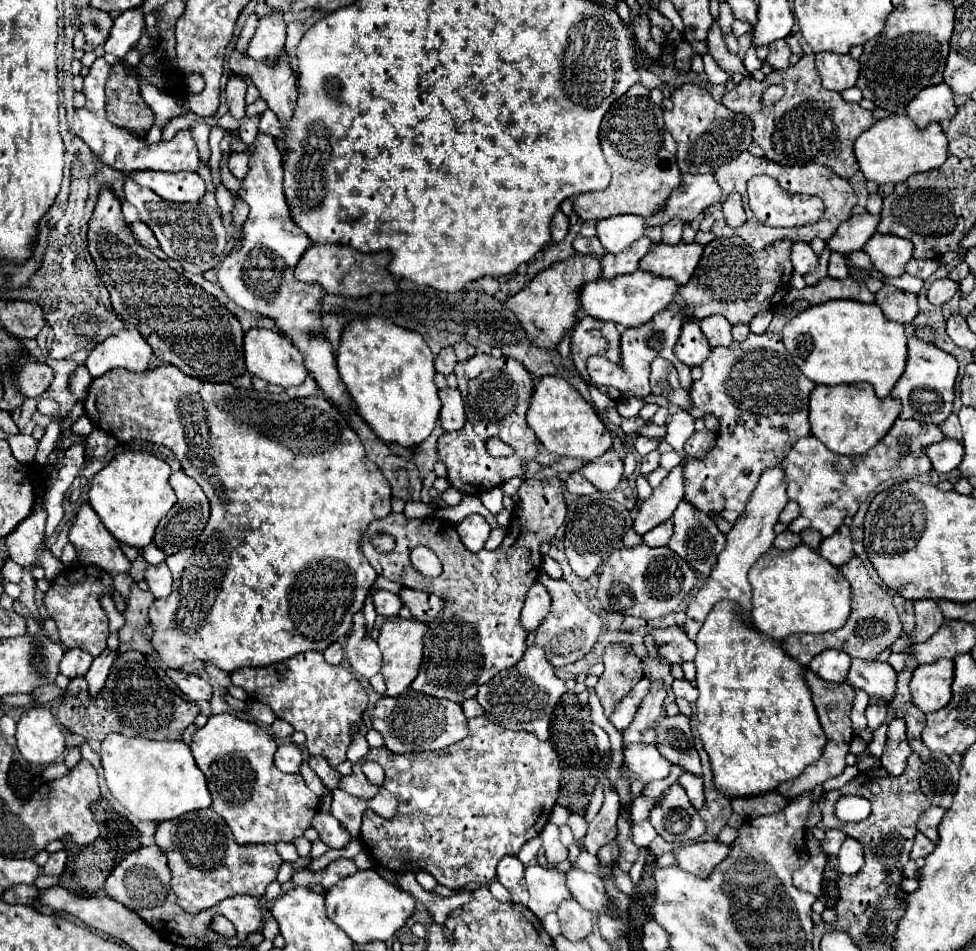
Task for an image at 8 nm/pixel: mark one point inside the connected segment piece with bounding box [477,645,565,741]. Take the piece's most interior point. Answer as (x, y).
(523, 697)

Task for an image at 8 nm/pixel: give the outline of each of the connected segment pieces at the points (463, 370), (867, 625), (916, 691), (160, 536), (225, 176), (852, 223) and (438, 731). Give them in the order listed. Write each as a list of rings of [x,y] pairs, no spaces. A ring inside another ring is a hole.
[[[475,355],[463,363],[457,363],[455,375],[467,417],[463,429],[443,433],[439,437],[439,459],[447,465],[447,479],[457,491],[463,495],[481,495],[511,477],[521,477],[521,461],[537,457],[537,437],[525,421],[535,381],[519,361],[509,357],[495,359],[491,355]],[[491,437],[511,445],[515,455],[503,459],[491,457],[487,453],[487,441]]]
[[[853,557],[851,561],[841,565],[839,571],[843,573],[843,577],[851,585],[851,613],[849,613],[847,623],[841,629],[837,629],[835,633],[787,637],[787,639],[781,641],[783,651],[789,657],[793,657],[795,661],[799,661],[805,669],[809,667],[811,659],[815,655],[819,655],[821,651],[825,651],[825,649],[841,649],[841,651],[849,653],[851,657],[875,659],[881,651],[885,651],[891,643],[895,643],[901,637],[901,621],[899,621],[897,613],[895,613],[891,597],[877,583],[871,581],[871,577],[867,575],[867,569],[863,567],[863,563],[857,557]]]
[[[939,659],[927,665],[919,665],[909,685],[915,707],[925,713],[943,709],[951,701],[953,677],[955,677],[953,659]]]
[[[179,469],[169,477],[169,483],[177,493],[177,503],[161,519],[161,523],[155,531],[155,539],[153,539],[165,551],[165,555],[171,555],[171,553],[177,553],[181,549],[191,547],[199,539],[199,535],[203,533],[203,529],[207,525],[207,519],[209,519],[209,499],[207,499],[207,495],[203,493],[203,489],[199,487],[199,483],[195,479],[187,477],[185,471]]]
[[[221,159],[220,171],[222,176],[222,184],[230,191],[237,193],[241,186],[241,181],[231,174],[228,168],[228,159]]]
[[[871,213],[853,215],[851,219],[839,225],[835,237],[831,237],[827,245],[831,247],[831,251],[839,251],[843,255],[847,255],[849,251],[857,251],[877,231],[879,221],[881,221],[881,215],[871,215]]]
[[[413,689],[397,697],[379,699],[371,713],[371,723],[373,729],[377,729],[383,735],[385,747],[391,753],[445,749],[467,737],[467,719],[461,711],[461,705],[447,699],[435,699],[431,695],[417,693]]]

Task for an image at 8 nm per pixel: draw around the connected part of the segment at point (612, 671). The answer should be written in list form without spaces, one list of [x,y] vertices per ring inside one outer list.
[[[609,643],[603,653],[605,671],[595,685],[595,693],[609,717],[619,699],[623,699],[637,681],[643,679],[643,663],[629,643]]]

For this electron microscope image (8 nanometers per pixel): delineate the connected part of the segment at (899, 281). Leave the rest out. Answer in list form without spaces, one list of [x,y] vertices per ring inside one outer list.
[[[903,275],[903,277],[887,277],[885,276],[883,279],[884,284],[895,285],[895,287],[899,287],[899,289],[907,289],[907,291],[913,291],[913,293],[919,293],[921,291],[921,287],[923,287],[923,281],[921,279],[917,279],[917,277],[911,277],[911,275]]]

